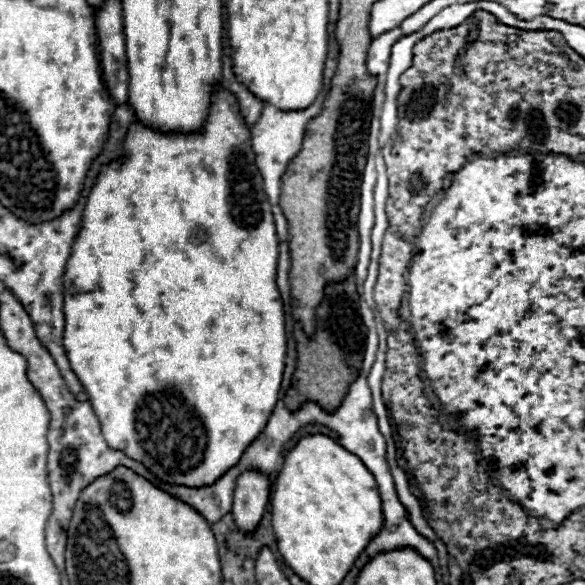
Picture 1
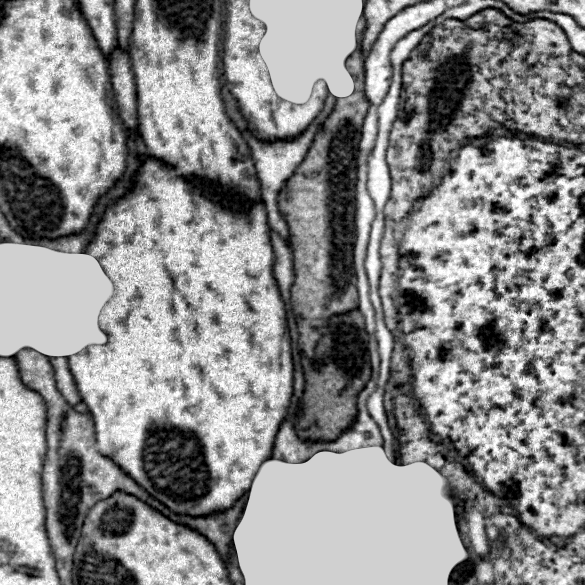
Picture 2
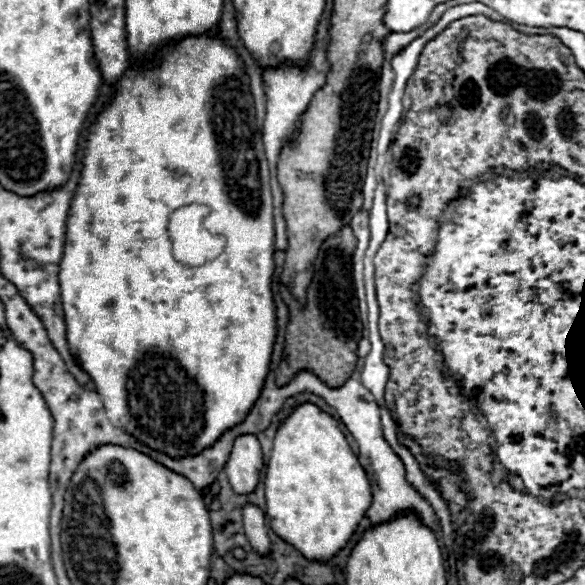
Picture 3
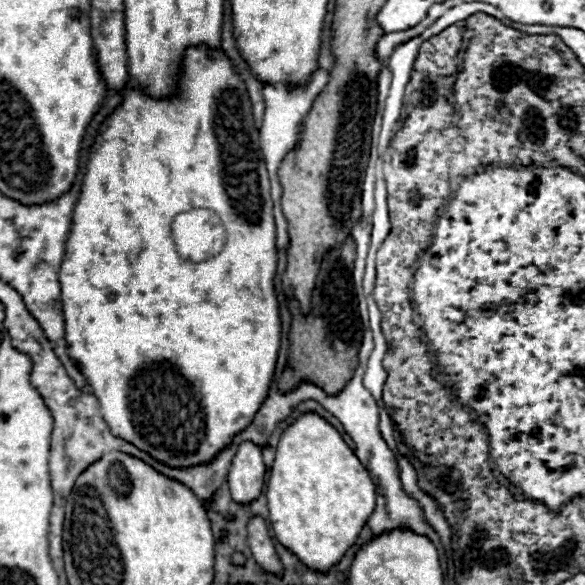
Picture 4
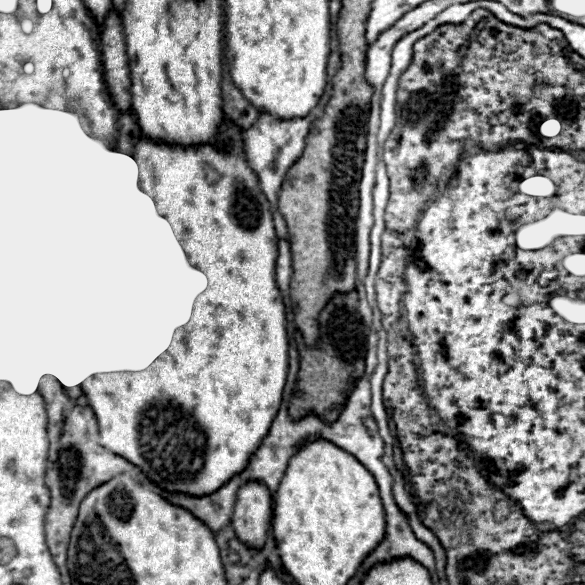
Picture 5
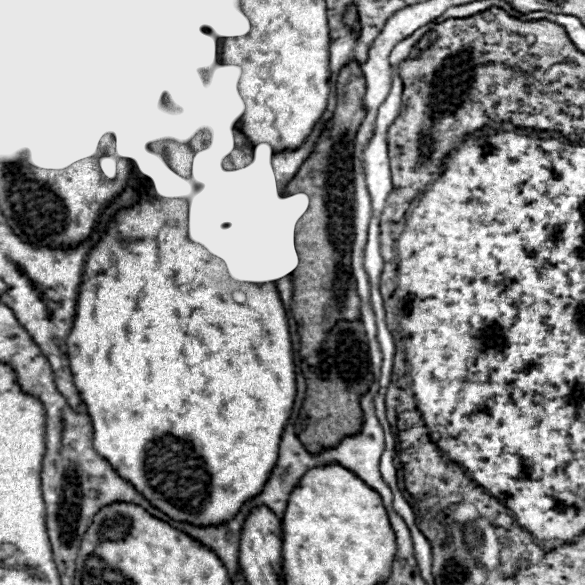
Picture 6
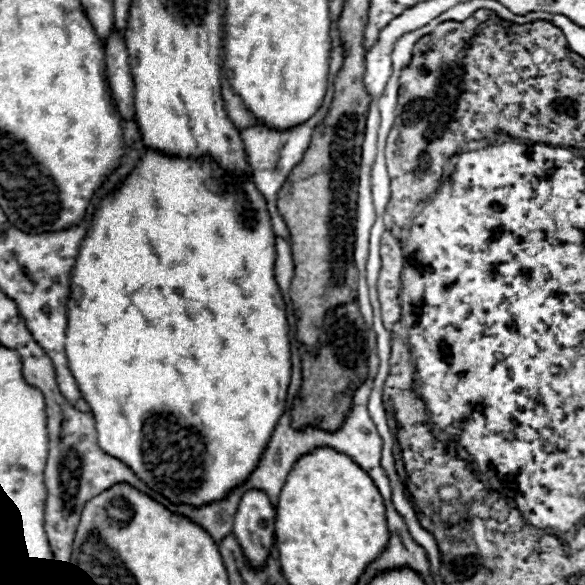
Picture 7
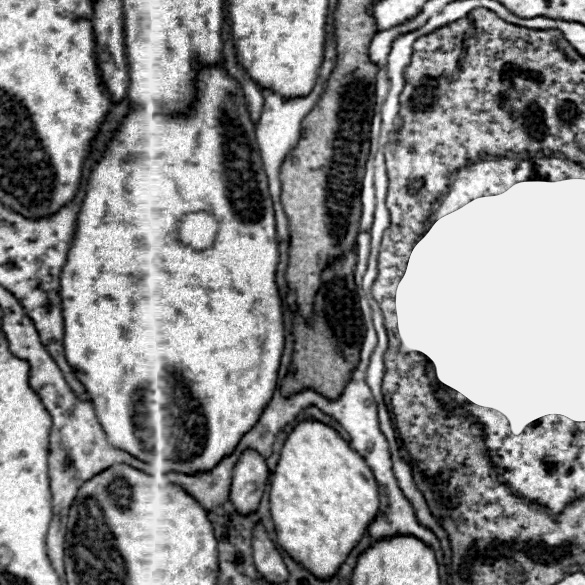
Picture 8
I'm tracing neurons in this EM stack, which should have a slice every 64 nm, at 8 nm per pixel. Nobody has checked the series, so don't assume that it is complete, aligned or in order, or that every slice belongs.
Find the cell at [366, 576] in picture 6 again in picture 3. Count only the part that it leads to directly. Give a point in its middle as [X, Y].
[316, 492]

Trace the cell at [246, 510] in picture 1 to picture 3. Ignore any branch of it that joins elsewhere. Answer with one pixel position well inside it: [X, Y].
[245, 469]

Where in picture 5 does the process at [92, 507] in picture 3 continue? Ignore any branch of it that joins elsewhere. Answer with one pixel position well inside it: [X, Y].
[147, 574]

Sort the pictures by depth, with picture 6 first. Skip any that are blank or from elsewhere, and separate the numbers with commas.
6, 2, 7, 5, 1, 8, 4, 3

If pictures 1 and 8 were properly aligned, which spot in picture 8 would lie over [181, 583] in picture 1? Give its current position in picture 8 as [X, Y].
[181, 579]

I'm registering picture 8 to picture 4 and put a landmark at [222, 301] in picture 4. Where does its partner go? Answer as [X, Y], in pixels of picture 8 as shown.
[222, 297]

